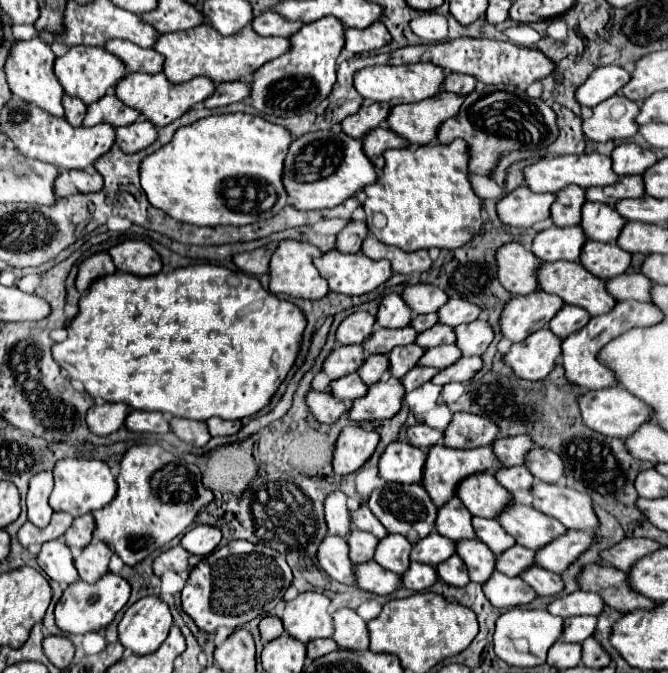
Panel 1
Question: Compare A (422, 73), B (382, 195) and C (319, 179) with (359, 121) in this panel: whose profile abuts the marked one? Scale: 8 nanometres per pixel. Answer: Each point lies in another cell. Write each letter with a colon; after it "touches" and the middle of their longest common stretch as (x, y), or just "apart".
A: touches (379, 102)
B: apart
C: touches (346, 133)

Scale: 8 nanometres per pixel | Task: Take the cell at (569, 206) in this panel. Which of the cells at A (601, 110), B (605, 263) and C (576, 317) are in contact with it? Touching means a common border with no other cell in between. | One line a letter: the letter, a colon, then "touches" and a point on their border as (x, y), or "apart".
A: apart
B: apart
C: apart

